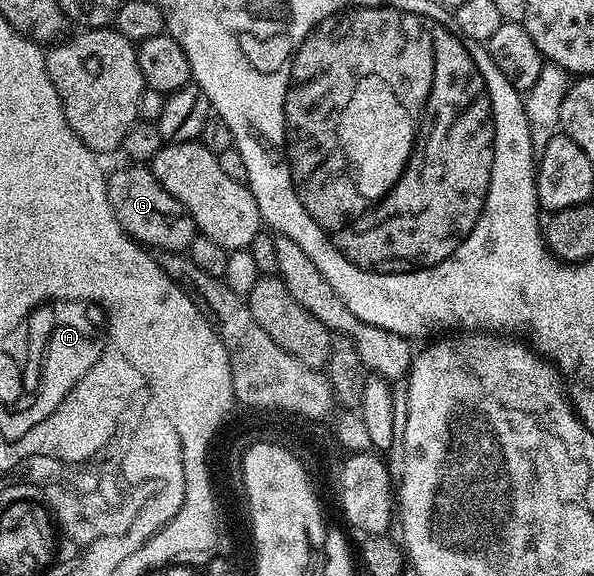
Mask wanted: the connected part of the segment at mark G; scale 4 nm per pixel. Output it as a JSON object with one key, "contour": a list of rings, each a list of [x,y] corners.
{"contour":[[[126,166],[109,173],[106,189],[108,202],[116,222],[127,233],[131,240],[137,241],[147,249],[158,248],[159,253],[185,253],[196,235],[194,220],[188,210],[164,186],[160,186],[153,171],[146,166]]]}

